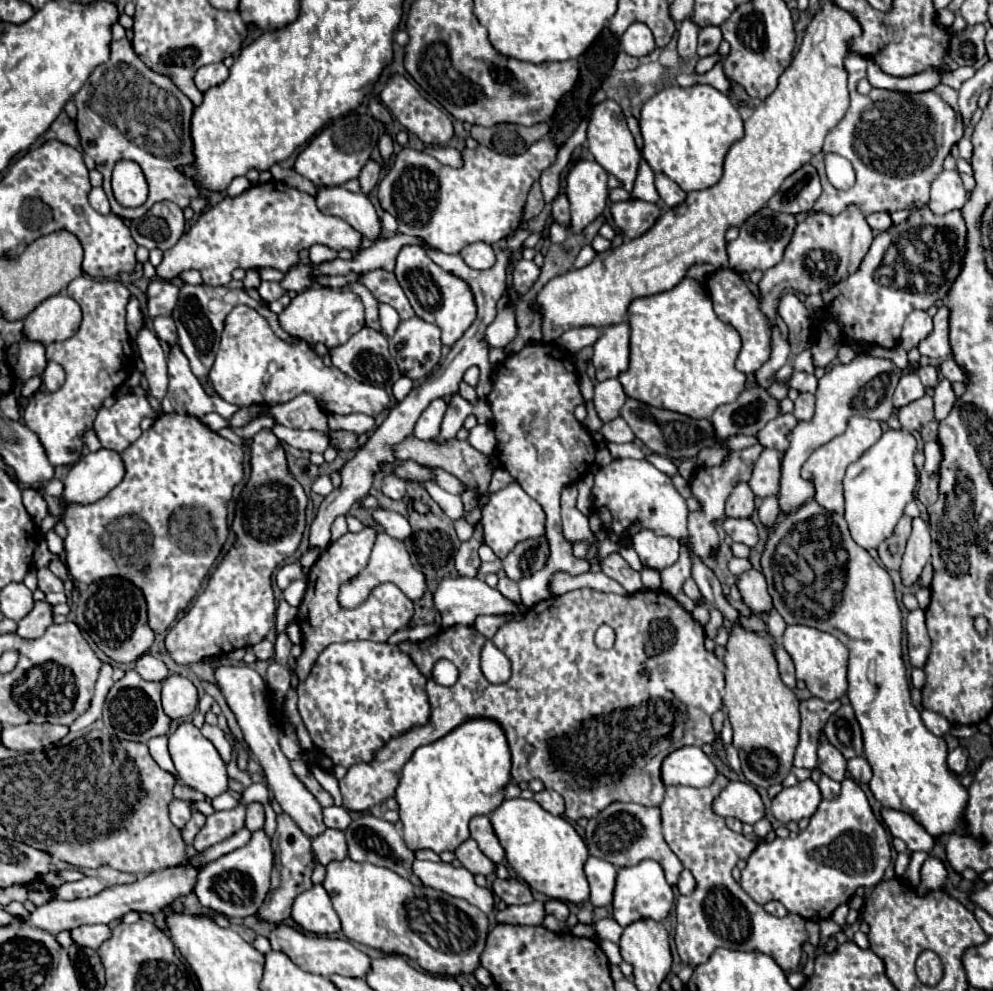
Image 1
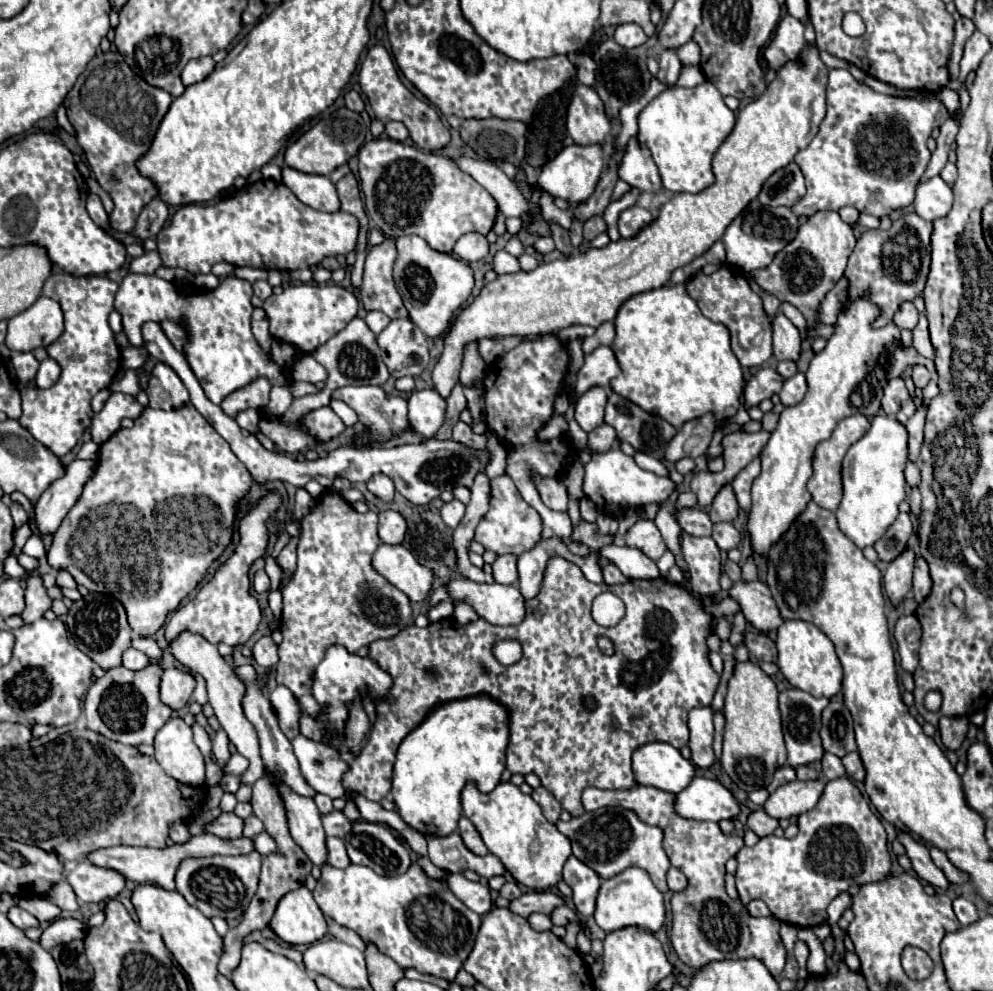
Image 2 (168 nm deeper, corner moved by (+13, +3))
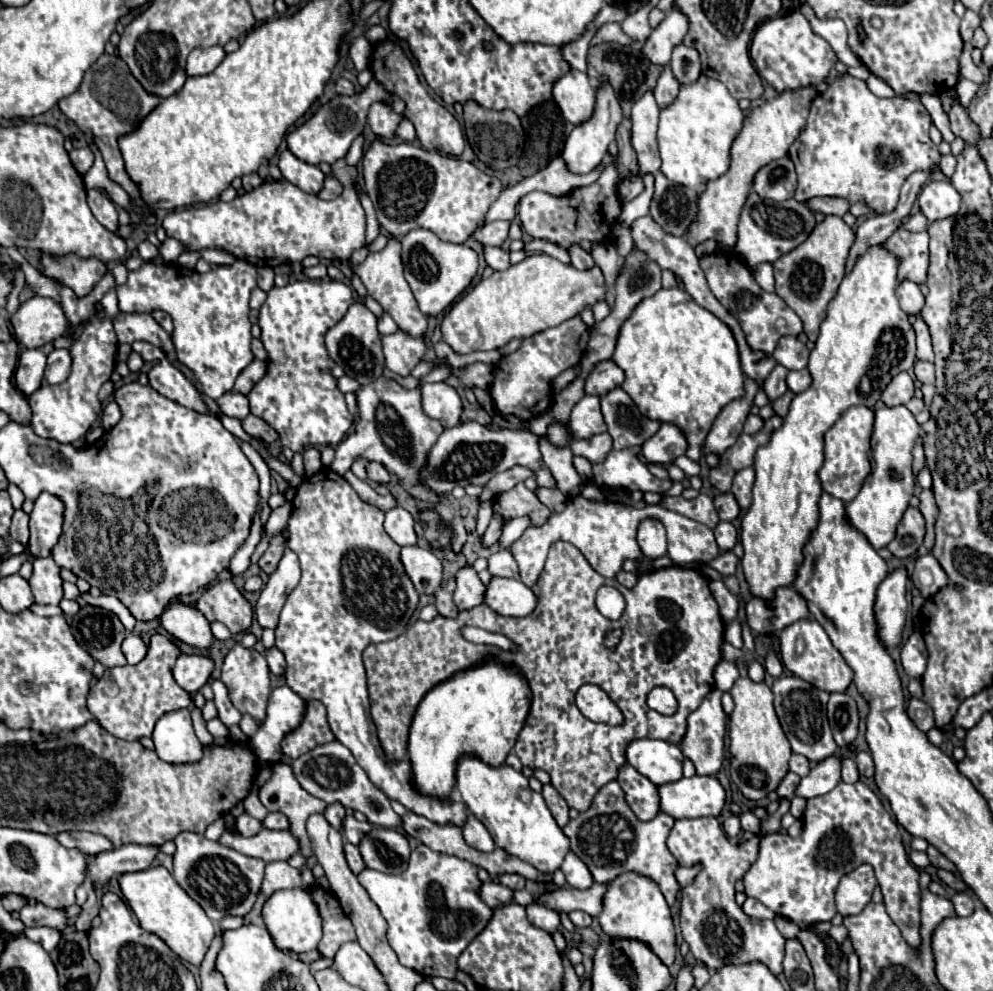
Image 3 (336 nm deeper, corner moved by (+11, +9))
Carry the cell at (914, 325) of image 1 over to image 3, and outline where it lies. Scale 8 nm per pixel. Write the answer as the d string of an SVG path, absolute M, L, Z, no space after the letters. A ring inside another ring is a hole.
M902 281L896 289L898 301L902 305L902 309L908 315L918 315L922 305L924 305L924 295L920 293L920 287L914 281Z

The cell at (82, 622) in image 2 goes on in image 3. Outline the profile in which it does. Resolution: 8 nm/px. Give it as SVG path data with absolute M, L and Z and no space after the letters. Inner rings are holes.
M88 605L82 607L78 615L74 615L70 625L78 645L104 667L126 665L126 657L120 649L126 629L114 613Z

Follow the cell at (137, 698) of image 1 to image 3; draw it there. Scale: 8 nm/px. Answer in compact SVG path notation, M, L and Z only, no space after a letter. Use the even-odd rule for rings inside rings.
M156 633L150 639L148 653L138 665L124 665L106 669L104 677L98 679L88 693L88 709L94 719L112 735L124 741L136 741L140 737L150 737L156 721L176 709L184 709L192 703L190 693L186 693L172 677L176 659L180 657L178 645L174 645L166 635Z

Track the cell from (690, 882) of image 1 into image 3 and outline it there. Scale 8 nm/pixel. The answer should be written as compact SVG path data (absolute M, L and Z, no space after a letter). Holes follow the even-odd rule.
M678 867L678 871L676 871L676 879L682 887L690 885L696 875L698 875L698 869L694 869L694 867Z

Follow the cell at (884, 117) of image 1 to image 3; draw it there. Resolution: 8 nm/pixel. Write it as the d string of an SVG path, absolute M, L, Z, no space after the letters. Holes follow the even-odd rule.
M850 75L834 77L828 89L814 97L806 129L802 129L788 151L788 157L794 161L798 173L796 199L804 203L812 197L842 197L848 203L862 201L874 213L892 213L898 205L900 187L906 177L914 171L938 167L940 153L928 137L930 125L932 119L920 101L910 101L904 97L882 99L872 95L872 91L860 79L854 79Z

